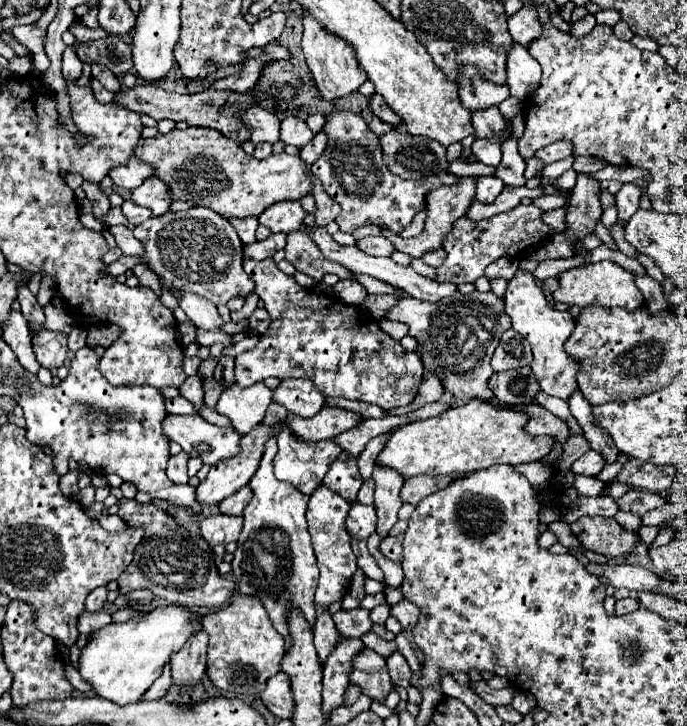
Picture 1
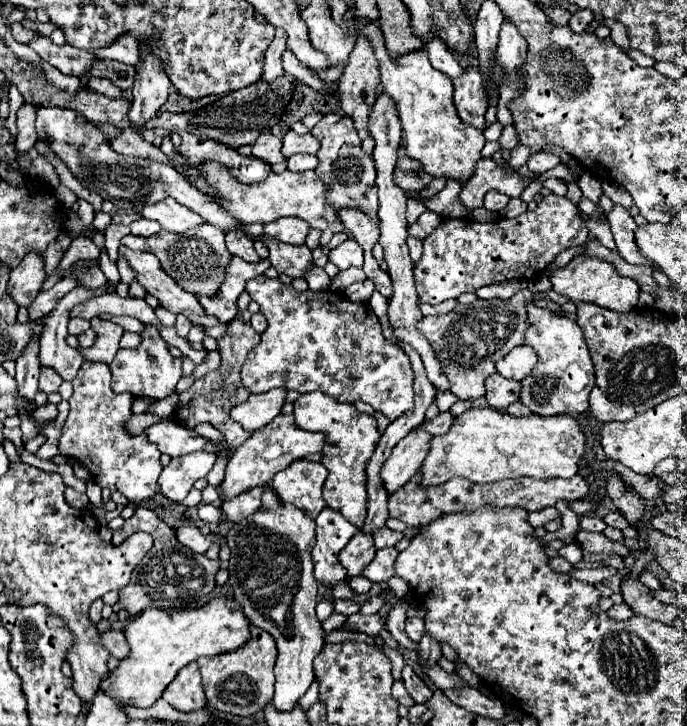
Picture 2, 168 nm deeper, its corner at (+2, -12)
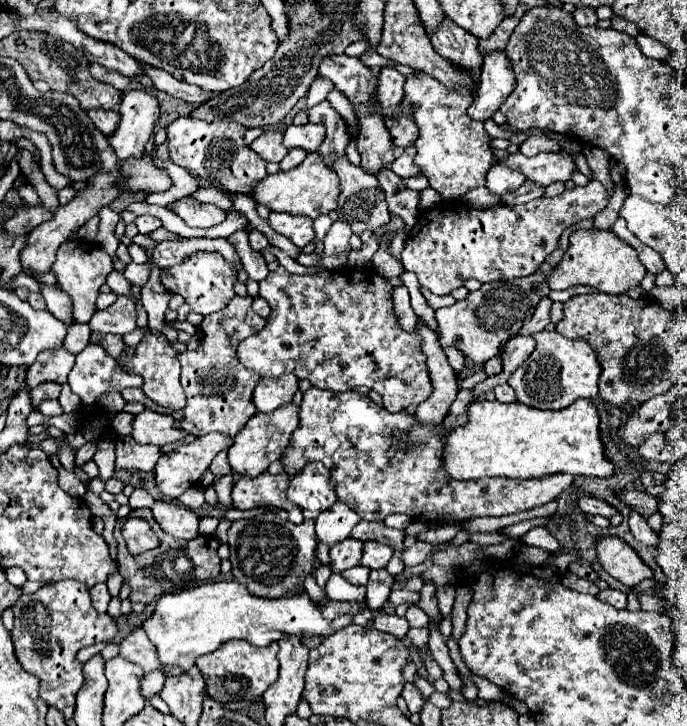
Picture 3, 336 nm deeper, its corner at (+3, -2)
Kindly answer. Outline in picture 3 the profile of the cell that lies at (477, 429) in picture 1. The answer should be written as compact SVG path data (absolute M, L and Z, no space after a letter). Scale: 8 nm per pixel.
M482 400L472 402L466 414L466 424L454 428L444 438L442 466L452 478L542 478L556 472L604 478L612 474L612 464L604 458L598 434L598 412L590 400L576 400L572 406L556 412L536 410L520 402L502 404L498 400Z

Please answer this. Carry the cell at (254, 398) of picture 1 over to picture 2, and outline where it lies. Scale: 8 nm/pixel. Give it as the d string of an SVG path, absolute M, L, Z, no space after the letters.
M273 388L265 394L251 394L243 404L237 404L231 410L231 418L237 420L247 432L255 432L281 414L285 396L285 388Z

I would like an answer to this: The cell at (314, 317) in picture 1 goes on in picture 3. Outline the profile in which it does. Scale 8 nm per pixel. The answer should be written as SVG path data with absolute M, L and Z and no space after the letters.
M278 266L274 272L270 272L262 282L260 282L260 296L270 304L272 312L266 320L266 326L240 342L238 346L238 360L240 364L244 364L248 370L260 374L260 378L278 378L282 374L294 374L298 378L306 378L314 388L320 388L320 390L332 390L332 392L344 392L344 390L352 390L356 386L366 386L370 390L376 390L382 400L384 400L384 408L388 412L400 412L404 408L416 408L418 402L424 402L430 394L432 394L432 384L430 384L430 378L428 378L428 368L426 368L426 362L424 362L424 354L420 350L420 336L416 332L404 332L400 328L400 324L396 322L396 316L394 316L394 310L392 310L392 286L380 276L376 274L374 268L354 268L354 272L350 270L332 270L332 272L324 272L324 274L314 274L314 276L296 276L296 274L288 274L282 266Z

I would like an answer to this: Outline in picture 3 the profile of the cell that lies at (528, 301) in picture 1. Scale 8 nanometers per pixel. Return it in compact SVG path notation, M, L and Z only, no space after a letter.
M556 330L534 332L532 338L536 340L536 350L508 380L516 392L516 402L540 410L560 410L578 398L594 398L598 394L598 376L602 368L584 338L570 340Z

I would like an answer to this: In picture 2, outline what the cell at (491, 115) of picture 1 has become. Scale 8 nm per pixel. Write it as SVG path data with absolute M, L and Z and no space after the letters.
M467 66L461 80L453 80L455 88L455 108L463 122L483 130L485 124L485 94L481 88L481 72L477 66Z

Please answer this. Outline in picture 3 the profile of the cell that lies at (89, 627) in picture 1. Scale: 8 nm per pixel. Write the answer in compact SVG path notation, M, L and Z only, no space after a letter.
M134 628L128 636L124 636L120 642L120 656L138 664L144 672L160 666L160 662L156 662L156 650L152 650L152 644L142 628Z

